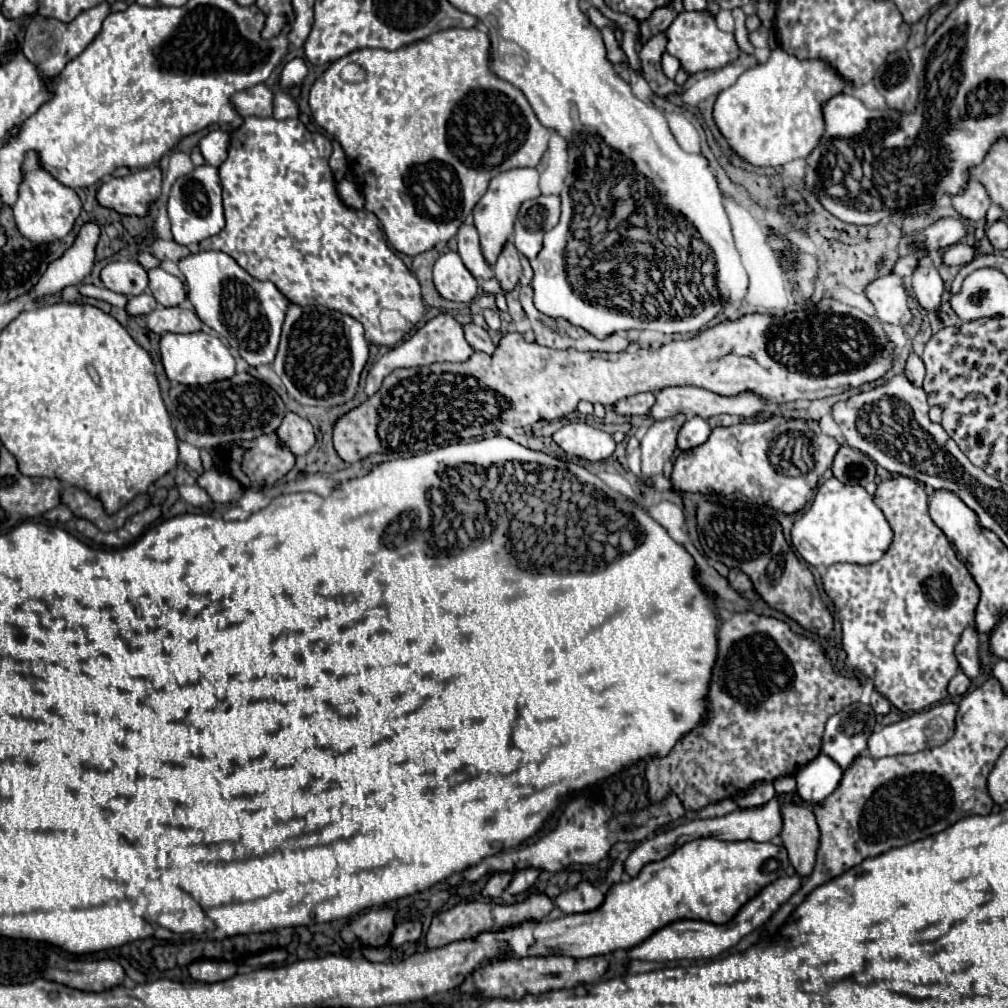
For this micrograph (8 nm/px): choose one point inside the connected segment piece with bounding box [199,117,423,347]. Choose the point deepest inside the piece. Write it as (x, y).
(285, 222)

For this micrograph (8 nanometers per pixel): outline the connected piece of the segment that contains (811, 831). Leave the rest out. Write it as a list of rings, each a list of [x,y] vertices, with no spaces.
[[[797,801],[781,803],[783,847],[789,853],[789,861],[801,877],[809,877],[815,865],[815,851],[819,847],[819,827],[813,811]]]

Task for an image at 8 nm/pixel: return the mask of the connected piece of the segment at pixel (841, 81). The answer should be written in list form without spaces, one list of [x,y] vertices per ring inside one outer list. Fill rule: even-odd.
[[[775,47],[769,59],[747,69],[715,101],[715,123],[737,155],[757,167],[785,165],[797,157],[807,157],[825,133],[825,101],[845,93],[851,87],[845,77],[821,59],[797,59]]]

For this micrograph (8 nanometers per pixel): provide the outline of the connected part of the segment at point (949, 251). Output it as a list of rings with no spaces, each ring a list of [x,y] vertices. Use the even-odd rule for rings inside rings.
[[[957,243],[951,245],[943,251],[941,255],[941,263],[953,267],[953,265],[967,265],[969,261],[973,261],[979,255],[979,247],[977,245],[967,245],[967,243]]]

